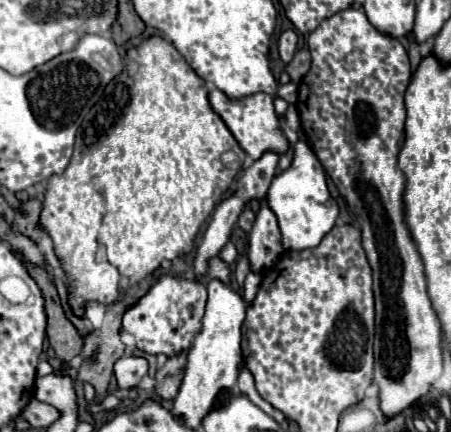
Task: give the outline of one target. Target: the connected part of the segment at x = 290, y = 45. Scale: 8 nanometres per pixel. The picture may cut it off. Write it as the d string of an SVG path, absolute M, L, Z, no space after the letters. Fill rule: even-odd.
M285 31L281 33L279 37L279 55L283 59L283 63L291 63L293 55L295 55L295 49L297 49L297 35L295 31Z

